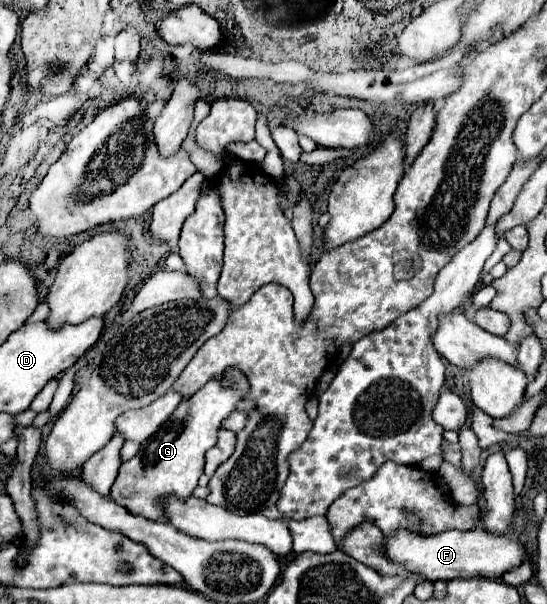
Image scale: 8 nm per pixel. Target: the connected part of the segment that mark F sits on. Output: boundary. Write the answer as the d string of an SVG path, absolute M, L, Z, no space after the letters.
M481 526L461 532L445 530L433 536L421 536L405 530L397 530L393 536L385 538L385 556L395 564L405 566L409 572L423 574L427 580L453 580L453 578L499 578L509 568L515 568L525 558L525 548L519 540L505 540L503 536L489 536Z

